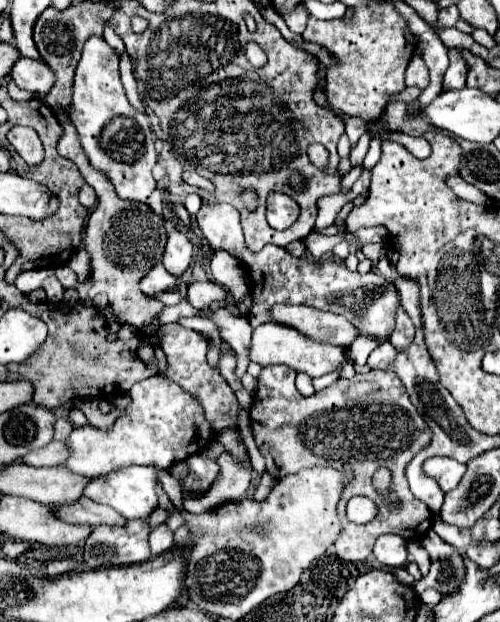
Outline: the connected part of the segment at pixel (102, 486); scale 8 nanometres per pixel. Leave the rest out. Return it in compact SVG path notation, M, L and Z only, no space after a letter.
M128 466L112 474L92 478L92 482L84 490L84 496L88 496L94 502L112 506L128 520L148 520L150 514L158 508L158 494L156 494L158 482L160 482L160 476L154 466Z

